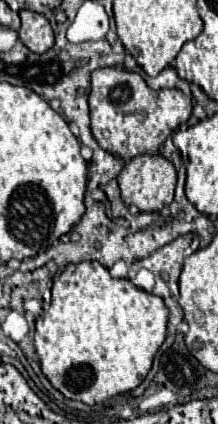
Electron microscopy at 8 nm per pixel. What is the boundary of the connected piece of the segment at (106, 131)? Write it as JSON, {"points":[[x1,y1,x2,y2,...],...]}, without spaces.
{"points":[[103,67,91,73,89,107,91,131,99,145,109,153,119,153,123,159,133,159,141,153,159,153,165,139,191,117,193,101,179,89,149,89,139,73,119,67]]}

